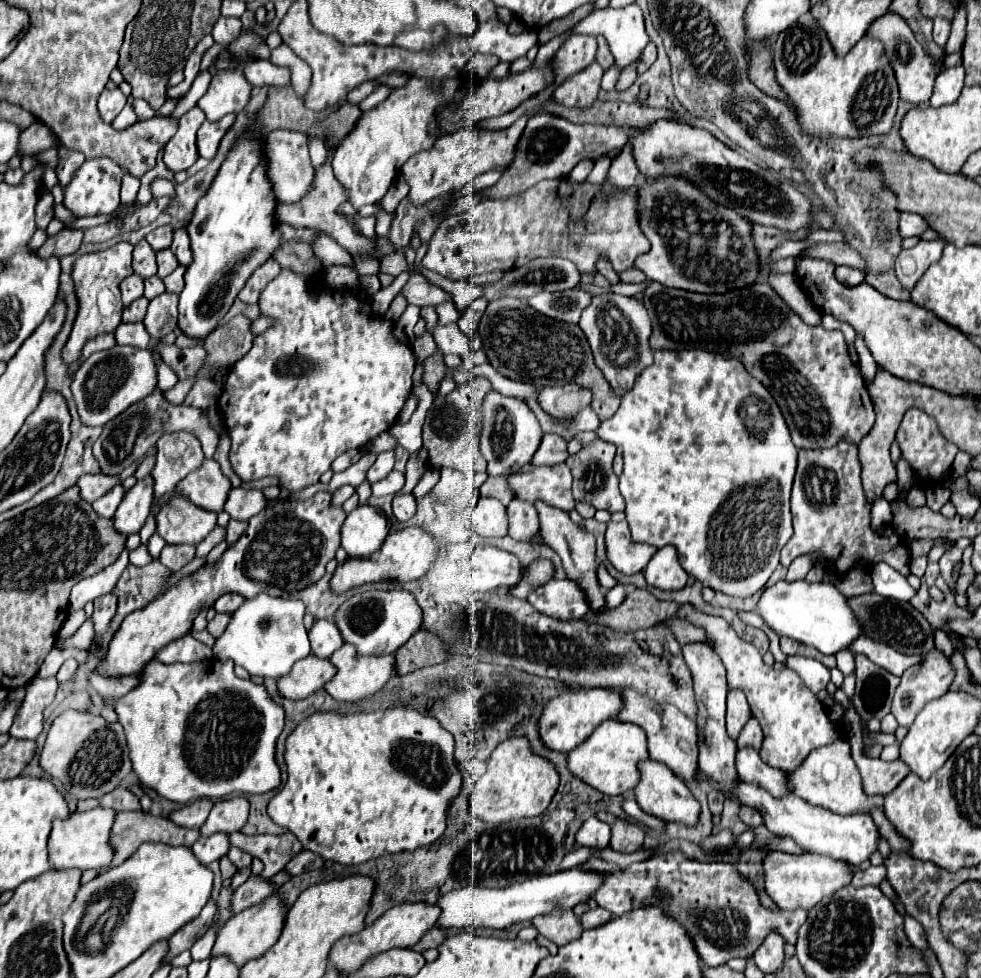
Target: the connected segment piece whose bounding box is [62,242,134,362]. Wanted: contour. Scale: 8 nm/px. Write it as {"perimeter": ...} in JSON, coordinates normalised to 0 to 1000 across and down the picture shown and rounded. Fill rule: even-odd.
{"perimeter":[[[120,247],[118,252],[104,256],[104,258],[94,258],[86,260],[75,268],[73,274],[73,286],[77,294],[77,305],[80,305],[80,319],[77,327],[71,339],[71,346],[67,354],[63,356],[63,366],[67,370],[75,370],[82,364],[82,356],[88,348],[106,342],[106,339],[116,339],[118,333],[124,329],[124,307],[122,307],[122,288],[133,282],[135,276],[135,256],[137,252],[133,247]]]}

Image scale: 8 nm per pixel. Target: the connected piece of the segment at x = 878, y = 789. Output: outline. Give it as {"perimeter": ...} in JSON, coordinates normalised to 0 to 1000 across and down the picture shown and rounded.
{"perimeter":[[[872,688],[860,693],[857,706],[865,712],[865,722],[861,728],[861,734],[866,738],[865,759],[871,779],[875,781],[875,787],[879,791],[879,802],[885,812],[905,812],[909,806],[917,802],[919,796],[928,789],[924,785],[924,779],[919,775],[913,775],[909,779],[901,779],[897,775],[887,775],[880,770],[880,754],[878,734],[873,728],[869,715],[872,709]]]}

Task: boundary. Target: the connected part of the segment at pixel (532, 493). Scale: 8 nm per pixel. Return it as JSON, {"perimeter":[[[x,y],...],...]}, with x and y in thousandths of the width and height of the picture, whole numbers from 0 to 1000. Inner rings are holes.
{"perimeter":[[[577,474],[544,476],[540,483],[520,487],[524,507],[534,511],[555,511],[573,521],[583,521],[587,511],[583,507],[583,487]]]}

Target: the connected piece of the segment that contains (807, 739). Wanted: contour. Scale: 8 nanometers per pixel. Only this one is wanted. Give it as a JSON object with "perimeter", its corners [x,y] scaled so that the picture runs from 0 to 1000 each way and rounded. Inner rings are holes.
{"perimeter":[[[693,618],[691,628],[697,628],[697,634],[701,634],[703,638],[707,636],[714,642],[720,642],[720,648],[724,650],[724,654],[728,654],[728,665],[740,683],[742,703],[754,703],[760,710],[767,732],[775,738],[779,748],[775,773],[781,781],[797,785],[799,789],[809,789],[809,785],[813,785],[813,781],[818,781],[818,777],[822,777],[822,773],[830,765],[848,761],[850,757],[858,755],[856,740],[846,736],[842,720],[820,701],[811,687],[807,687],[805,683],[789,685],[787,681],[781,681],[775,667],[767,658],[752,652],[752,648],[738,632],[718,628],[705,618]]]}

